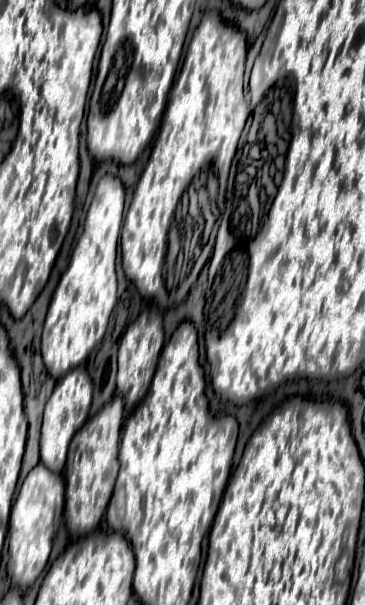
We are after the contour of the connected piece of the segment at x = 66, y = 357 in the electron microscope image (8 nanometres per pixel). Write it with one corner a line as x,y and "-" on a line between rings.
104,175
96,187
88,207
84,231
76,243
68,269
62,273
52,295
48,315
42,329
42,359
48,373
60,379
70,369
88,359
92,349
102,341
112,309
118,301
116,293
116,247
124,217
124,187
118,177

